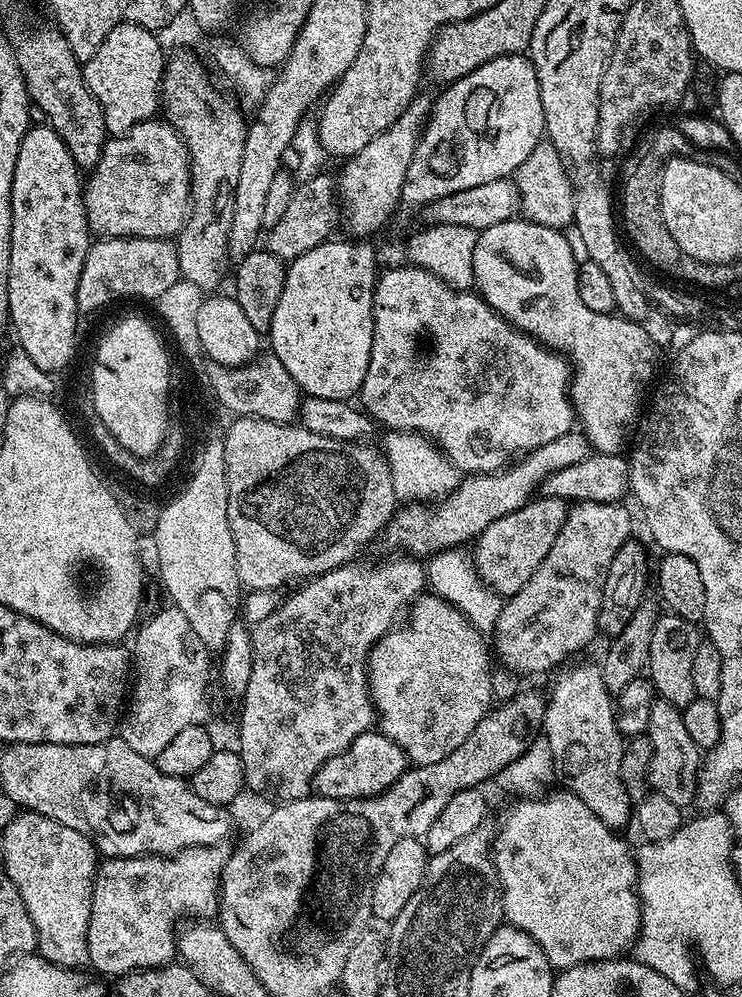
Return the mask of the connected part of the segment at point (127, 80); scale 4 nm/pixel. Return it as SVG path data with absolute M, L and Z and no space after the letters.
M119 24L106 34L102 46L94 50L92 57L83 61L84 81L90 94L98 98L112 136L121 136L143 120L153 119L161 107L166 55L156 36L159 35L150 28Z

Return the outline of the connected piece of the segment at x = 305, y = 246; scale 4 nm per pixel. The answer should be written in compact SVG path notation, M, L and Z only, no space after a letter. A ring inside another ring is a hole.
M312 174L305 184L299 183L293 190L293 197L286 209L286 214L278 221L278 226L267 229L267 251L276 255L279 260L291 262L297 260L306 250L314 250L314 246L325 244L333 239L332 232L342 220L342 208L338 203L338 184L325 174Z

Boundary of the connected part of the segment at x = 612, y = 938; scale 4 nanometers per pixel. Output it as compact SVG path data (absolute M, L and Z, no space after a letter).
M561 790L561 792L552 792L549 796L544 796L541 800L520 800L508 813L504 816L504 821L500 824L500 829L497 830L496 836L494 832L494 859L496 862L496 874L498 877L498 883L502 889L502 899L504 901L504 915L506 917L507 923L513 928L520 928L523 932L528 932L534 938L534 942L538 942L538 946L546 954L546 958L551 962L553 969L563 970L566 968L573 968L579 964L589 964L595 960L615 960L617 958L623 957L624 952L633 947L636 943L636 937L640 934L640 893L636 890L636 857L634 855L633 849L628 849L628 844L623 840L623 835L617 834L613 829L606 826L606 822L602 822L602 818L598 818L598 814L594 814L594 810L590 810L590 806L586 806L586 802L582 802L582 798L578 798L574 793Z

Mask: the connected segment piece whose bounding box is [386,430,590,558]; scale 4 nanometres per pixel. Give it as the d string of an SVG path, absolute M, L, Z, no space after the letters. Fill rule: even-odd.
M583 431L567 432L562 438L554 438L554 442L527 453L519 462L499 472L481 472L461 479L460 485L433 507L436 508L433 512L427 512L424 506L401 507L388 523L386 537L390 543L400 547L397 549L420 558L431 557L447 548L467 545L467 540L468 543L475 541L482 530L490 526L490 522L498 522L498 518L514 514L514 510L533 499L547 476L562 470L562 466L582 462L582 458L588 455L590 445Z

